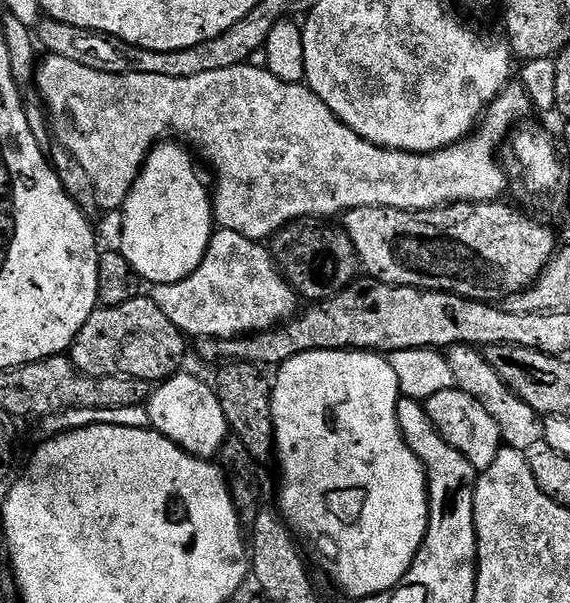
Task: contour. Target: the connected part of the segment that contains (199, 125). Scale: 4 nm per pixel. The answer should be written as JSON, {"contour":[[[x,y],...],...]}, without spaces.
{"contour":[[[51,55],[45,58],[34,69],[36,89],[45,107],[52,112],[55,140],[71,152],[90,175],[100,211],[123,210],[129,191],[140,178],[144,160],[173,129],[181,137],[177,138],[191,146],[198,157],[200,152],[201,159],[208,161],[216,172],[216,189],[214,185],[211,194],[215,224],[261,243],[294,221],[332,219],[335,213],[340,215],[358,207],[423,211],[456,205],[459,201],[500,201],[508,177],[496,152],[504,140],[504,144],[509,140],[513,130],[524,123],[519,121],[526,120],[528,113],[533,112],[530,95],[526,95],[519,83],[509,83],[493,99],[475,130],[457,145],[433,153],[403,153],[370,144],[350,131],[307,84],[282,83],[282,79],[274,79],[266,67],[256,66],[256,63],[226,67],[223,71],[205,71],[202,75],[190,75],[190,79],[170,79],[166,75],[145,73],[103,73],[82,67],[82,63],[74,63],[74,59]]]}

